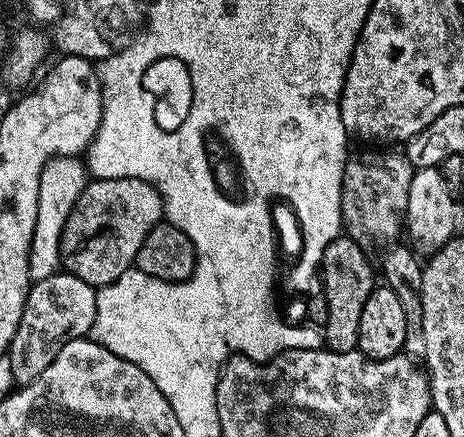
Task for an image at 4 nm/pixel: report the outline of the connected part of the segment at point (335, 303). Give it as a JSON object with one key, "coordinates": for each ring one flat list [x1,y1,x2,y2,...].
{"coordinates":[[351,237,330,241,322,253,318,268,319,278,324,278,322,290,326,297,326,325,322,329,322,343,327,350,346,353,358,348,358,325,362,322,362,308,374,286,372,267,361,244]]}

